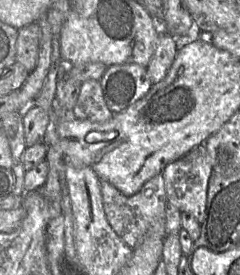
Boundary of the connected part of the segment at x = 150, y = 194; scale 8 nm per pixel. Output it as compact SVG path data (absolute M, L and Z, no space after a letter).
M162 174L148 180L143 187L132 196L123 195L116 187L105 180L100 180L103 207L106 218L116 234L132 249L138 246L147 230L155 228L159 236L165 237L166 233L166 204L167 193Z

